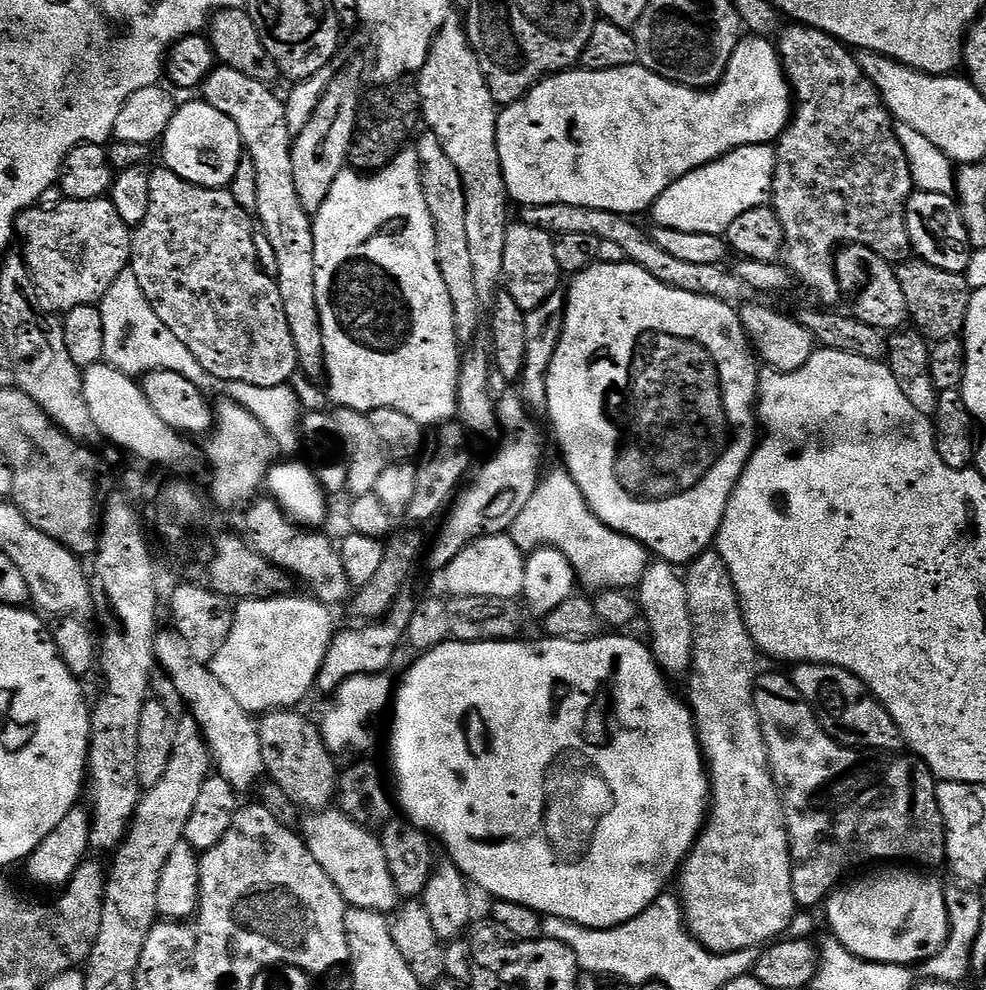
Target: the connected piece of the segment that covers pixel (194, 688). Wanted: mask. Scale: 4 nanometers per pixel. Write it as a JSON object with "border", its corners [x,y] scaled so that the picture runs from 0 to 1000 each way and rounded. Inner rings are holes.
{"border":[[[159,637],[158,669],[163,676],[166,674],[167,681],[174,686],[175,697],[191,710],[191,715],[195,718],[192,719],[194,726],[201,729],[203,740],[215,759],[218,779],[229,786],[229,790],[233,790],[240,801],[247,802],[256,795],[259,797],[270,784],[261,724],[245,717],[237,701],[233,701],[233,697],[229,697],[229,693],[217,685],[214,674],[193,657],[189,644],[185,644],[182,637]]]}

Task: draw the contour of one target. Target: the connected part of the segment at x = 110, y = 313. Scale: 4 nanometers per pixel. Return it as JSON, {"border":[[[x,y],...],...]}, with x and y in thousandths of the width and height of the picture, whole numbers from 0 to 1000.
{"border":[[[132,273],[120,277],[116,289],[108,293],[108,297],[99,308],[103,321],[103,333],[106,337],[104,363],[128,379],[141,382],[147,376],[156,374],[176,374],[185,378],[185,382],[193,382],[200,392],[212,394],[220,391],[221,386],[203,367],[201,362],[185,345],[168,331],[164,321],[156,315],[140,281]]]}

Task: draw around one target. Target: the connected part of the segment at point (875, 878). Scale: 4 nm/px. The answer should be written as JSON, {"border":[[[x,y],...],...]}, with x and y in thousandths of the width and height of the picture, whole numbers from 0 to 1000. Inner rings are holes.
{"border":[[[901,875],[898,881],[888,881],[885,885],[876,885],[865,893],[857,892],[849,896],[840,906],[840,933],[844,936],[843,944],[862,964],[875,970],[891,974],[936,975],[937,971],[947,968],[961,946],[961,916],[959,915],[958,894],[948,889],[948,884],[926,879],[921,875]]]}

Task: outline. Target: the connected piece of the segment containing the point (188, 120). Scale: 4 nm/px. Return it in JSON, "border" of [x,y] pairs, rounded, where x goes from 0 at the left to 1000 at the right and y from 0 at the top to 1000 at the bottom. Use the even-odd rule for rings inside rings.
{"border":[[[205,99],[180,108],[172,127],[166,133],[164,148],[165,169],[202,190],[231,190],[241,172],[241,164],[249,156],[239,124]]]}

